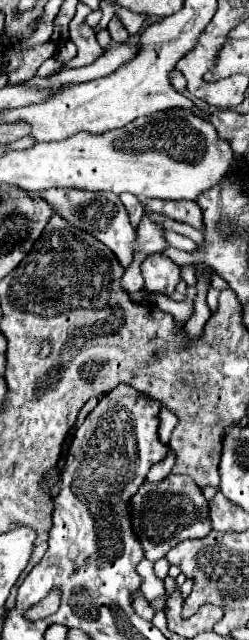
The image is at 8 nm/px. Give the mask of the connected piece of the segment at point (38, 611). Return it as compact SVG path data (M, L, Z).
M52 589L52 593L47 595L36 607L30 608L25 615L29 621L35 621L38 619L45 618L49 615L52 615L58 611L58 607L60 607L60 597L62 597L62 593L60 593L60 589Z

